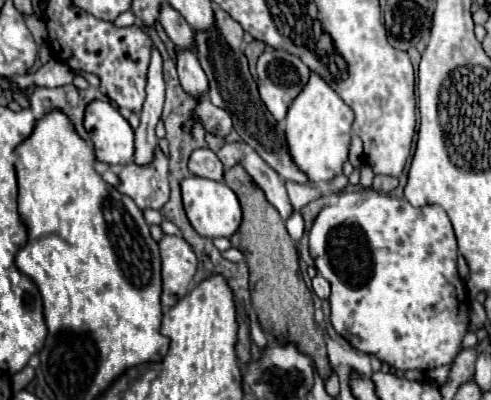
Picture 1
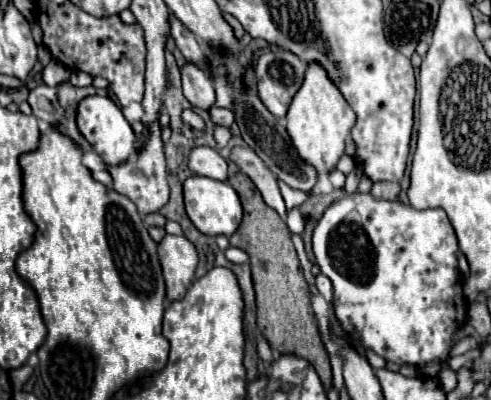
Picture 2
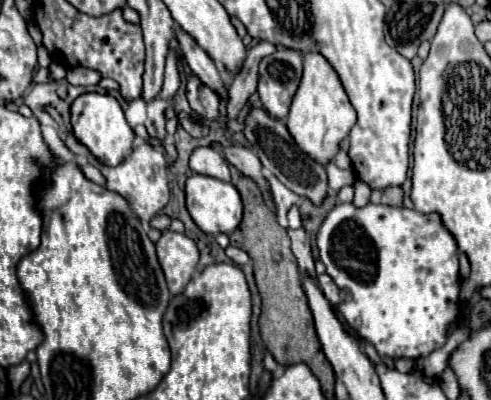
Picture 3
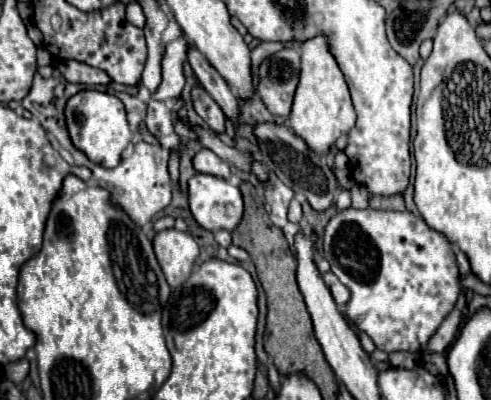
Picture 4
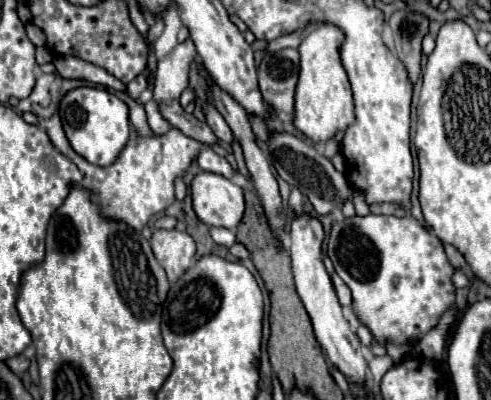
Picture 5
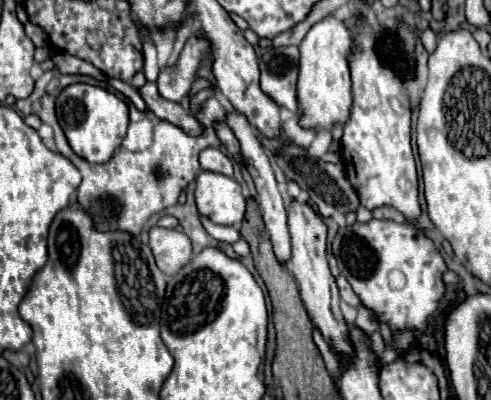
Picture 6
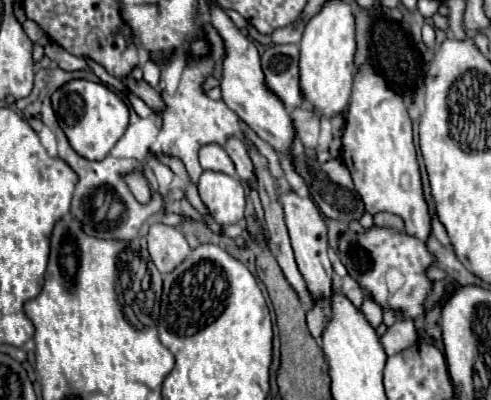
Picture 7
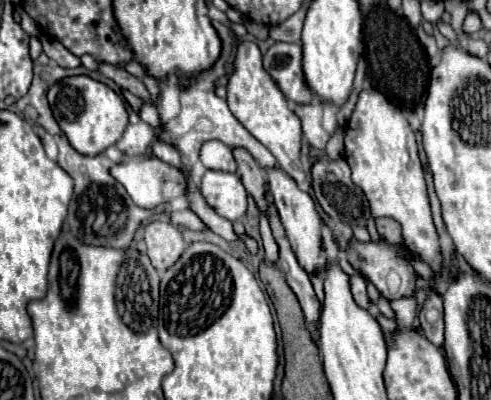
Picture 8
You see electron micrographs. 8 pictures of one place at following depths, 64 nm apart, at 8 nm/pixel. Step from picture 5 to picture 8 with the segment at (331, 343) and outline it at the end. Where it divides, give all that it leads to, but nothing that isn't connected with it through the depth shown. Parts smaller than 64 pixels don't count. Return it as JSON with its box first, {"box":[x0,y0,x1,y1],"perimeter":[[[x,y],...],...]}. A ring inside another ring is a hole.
{"box":[266,168,326,272],"perimeter":[[[266,168],[266,184],[268,184],[268,192],[272,196],[272,202],[278,210],[278,216],[280,216],[280,222],[284,224],[284,230],[286,230],[286,236],[292,244],[292,250],[300,262],[300,266],[306,270],[306,272],[314,272],[314,270],[324,270],[326,266],[326,252],[322,248],[322,232],[320,232],[320,216],[316,212],[316,206],[314,206],[314,200],[310,198],[308,192],[302,192],[298,188],[298,184],[280,168]]]}

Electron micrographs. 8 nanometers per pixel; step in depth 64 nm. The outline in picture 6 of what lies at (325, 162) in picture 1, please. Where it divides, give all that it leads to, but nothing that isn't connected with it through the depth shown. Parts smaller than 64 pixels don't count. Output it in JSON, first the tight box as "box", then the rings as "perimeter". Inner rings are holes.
{"box":[298,16,352,128],"perimeter":[[[326,16],[316,22],[300,44],[300,78],[298,78],[298,102],[302,110],[300,124],[304,128],[332,128],[336,122],[346,122],[352,106],[350,92],[350,64],[348,56],[352,50],[352,34],[346,20]]]}

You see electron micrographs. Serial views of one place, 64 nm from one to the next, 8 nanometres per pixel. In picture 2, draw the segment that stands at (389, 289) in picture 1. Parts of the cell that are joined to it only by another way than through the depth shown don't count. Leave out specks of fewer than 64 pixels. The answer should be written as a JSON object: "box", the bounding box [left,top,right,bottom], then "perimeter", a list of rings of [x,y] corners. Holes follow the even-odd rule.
{"box":[312,194,464,364],"perimeter":[[[352,194],[352,196],[344,196],[340,200],[336,200],[320,218],[318,226],[314,228],[314,232],[342,232],[342,238],[338,242],[332,240],[316,240],[312,238],[314,244],[314,254],[316,254],[316,262],[322,270],[324,276],[328,276],[332,280],[334,286],[334,312],[338,322],[342,324],[342,328],[356,340],[360,342],[364,348],[374,350],[376,354],[380,354],[384,360],[394,362],[394,364],[426,364],[432,360],[446,360],[450,348],[452,348],[452,336],[454,332],[464,324],[464,300],[462,300],[462,284],[460,284],[460,274],[458,274],[458,242],[456,242],[456,234],[448,222],[448,216],[444,210],[434,208],[434,210],[416,210],[412,206],[406,206],[402,202],[388,202],[388,200],[374,200],[372,194]]]}

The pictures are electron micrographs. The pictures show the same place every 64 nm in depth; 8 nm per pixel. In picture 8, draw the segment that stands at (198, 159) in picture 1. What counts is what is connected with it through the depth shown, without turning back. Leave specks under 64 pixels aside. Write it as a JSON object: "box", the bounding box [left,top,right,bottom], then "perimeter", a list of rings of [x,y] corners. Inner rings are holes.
{"box":[200,140,236,172],"perimeter":[[[210,140],[200,150],[200,160],[210,170],[224,170],[224,172],[236,172],[236,160],[232,160],[232,148],[226,144],[220,144],[218,140]]]}

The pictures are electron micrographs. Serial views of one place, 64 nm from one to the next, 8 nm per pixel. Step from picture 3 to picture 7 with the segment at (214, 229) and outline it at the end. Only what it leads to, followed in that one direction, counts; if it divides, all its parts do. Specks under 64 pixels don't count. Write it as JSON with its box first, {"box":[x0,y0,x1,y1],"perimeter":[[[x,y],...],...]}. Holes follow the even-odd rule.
{"box":[198,170,246,224],"perimeter":[[[206,170],[198,182],[200,198],[220,224],[236,224],[244,218],[246,192],[238,178]]]}

